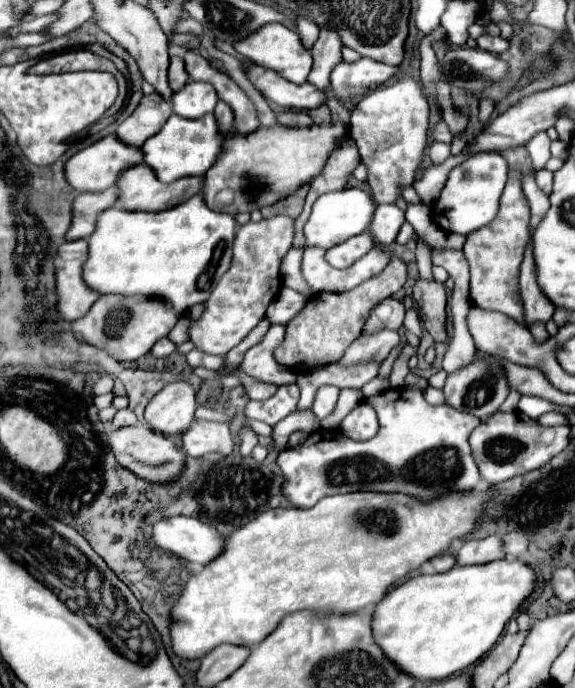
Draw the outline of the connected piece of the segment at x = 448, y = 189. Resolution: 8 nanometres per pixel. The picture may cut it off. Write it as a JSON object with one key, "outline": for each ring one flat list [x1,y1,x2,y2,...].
{"outline":[[477,153,451,169,445,189,433,203,433,219,445,233,469,235,475,229,489,225,499,213,499,199,507,183,507,161,499,153]]}

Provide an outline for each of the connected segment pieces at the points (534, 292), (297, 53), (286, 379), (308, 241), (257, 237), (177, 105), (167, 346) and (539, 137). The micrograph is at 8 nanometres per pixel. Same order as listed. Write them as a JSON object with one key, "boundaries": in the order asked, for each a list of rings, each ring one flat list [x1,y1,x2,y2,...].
{"boundaries":[[[531,245,527,247,525,259,521,263,519,291,521,291,521,299,523,299,523,317,525,317,527,327,531,327,537,321,547,323,553,317,555,307,541,293,541,289,535,281,535,263,533,263,533,255,531,255]],[[267,23,267,25,263,25,263,29,257,29,255,33,251,33,251,37,245,37,243,41,235,41,233,47,241,55,247,55,247,59,253,61,255,65,273,69,283,79,297,83,297,85,305,83,307,73,311,71,311,63,313,63,311,53,301,45,299,35,295,31,291,31,289,27,285,27,283,23]],[[271,325,271,329,265,333,263,341,245,353,243,363,241,363,243,371,251,377,271,381,277,385,295,383,297,375,273,359,273,351,275,351,275,347,279,347,283,337,285,337,285,327]],[[359,187,343,189,339,193,325,193,323,197,319,197,315,201,315,209,313,209,309,221,303,227,305,247,321,247,321,249,327,251,335,245,347,241,349,237,355,237,355,235,363,233,367,229,367,225,371,223,373,211,375,211,375,203]],[[275,215,271,219,261,219,259,223,249,221,241,225,233,243,233,259,229,271,221,277,219,285,213,289,207,309,201,319,191,325,191,341,203,353,225,355,229,349,241,343,241,339,265,317,267,305,277,297,281,289,279,263,289,251,295,235,295,219,287,215]],[[189,81,183,89,173,93,173,111,185,119,199,119,213,113,218,97,212,85,206,82]],[[163,337,163,339,159,339,155,345,153,345,153,349,151,349,151,353,155,355,155,357,167,357,167,355,171,355,173,351,175,351,175,343,169,339,169,337]],[[545,131,535,133,535,137,531,137,531,141,525,145,529,155,531,155,531,159,533,159,535,171,543,169,543,165,549,161,549,157,551,157,549,145,551,145,551,139,549,139,549,135]]]}

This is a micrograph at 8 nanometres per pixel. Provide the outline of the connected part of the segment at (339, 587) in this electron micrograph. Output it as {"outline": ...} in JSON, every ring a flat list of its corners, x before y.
{"outline":[[475,489,471,493,451,493,447,497,439,497,435,501,429,503,419,503,417,499,409,497,409,495,401,495,401,493,365,493,365,491,355,491,355,493,345,493,345,495,333,495,333,497,323,497,315,507,311,509,295,509,295,507,275,507,275,509,265,509,261,513,257,513,251,521,247,521,245,525,241,525,241,529,231,531,231,535,227,537,227,545,223,547,223,553,219,557,215,557,215,561,207,563,207,567,203,567,197,573,191,573,183,593,177,597,175,605,171,607,171,617,175,619,171,623,171,645,177,657,181,659,203,659,205,653,209,653,211,649,223,645,223,643,231,643,231,645,243,645,243,647,253,647,257,643,261,643,275,627,277,623,295,611,313,611,313,613,361,613,361,611,369,611,371,607,375,607,387,593,387,589,403,579,405,575,409,575,411,571,419,569,421,563,429,561,431,557,443,553,453,539,467,535,473,527,475,527,475,519,479,517,479,511,483,509,483,505,487,503,487,497,483,491]]}

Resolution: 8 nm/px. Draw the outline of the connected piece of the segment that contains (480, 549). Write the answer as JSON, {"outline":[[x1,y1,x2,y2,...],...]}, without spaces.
{"outline":[[493,535,485,539,465,541,457,553,457,563,459,565,479,565,479,563,503,559,503,557,505,557,503,539,499,535]]}

